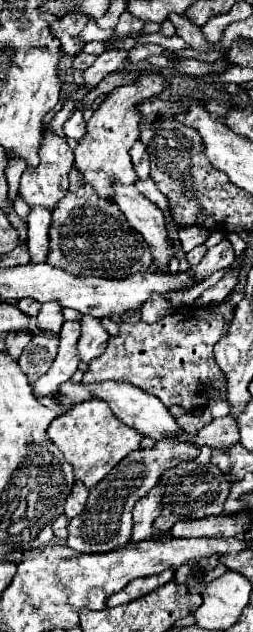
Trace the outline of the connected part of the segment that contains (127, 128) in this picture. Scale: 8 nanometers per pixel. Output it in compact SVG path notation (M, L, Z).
M142 73L136 83L124 85L108 93L108 97L98 105L92 119L88 121L86 135L78 141L74 149L74 167L80 171L84 183L88 183L94 193L102 199L114 199L114 187L120 185L134 185L138 175L134 171L132 159L128 155L130 147L138 141L138 111L136 103L160 93L166 87L164 77L160 73Z

